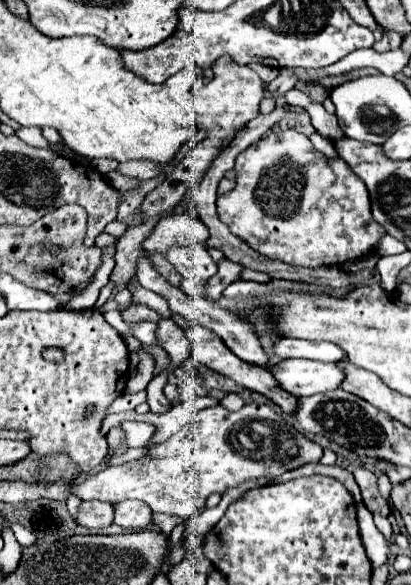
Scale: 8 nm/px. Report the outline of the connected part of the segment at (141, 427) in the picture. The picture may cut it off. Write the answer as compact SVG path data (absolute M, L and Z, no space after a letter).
M122 422L120 424L124 430L124 440L126 448L142 448L148 444L148 440L154 434L154 426L148 422Z

